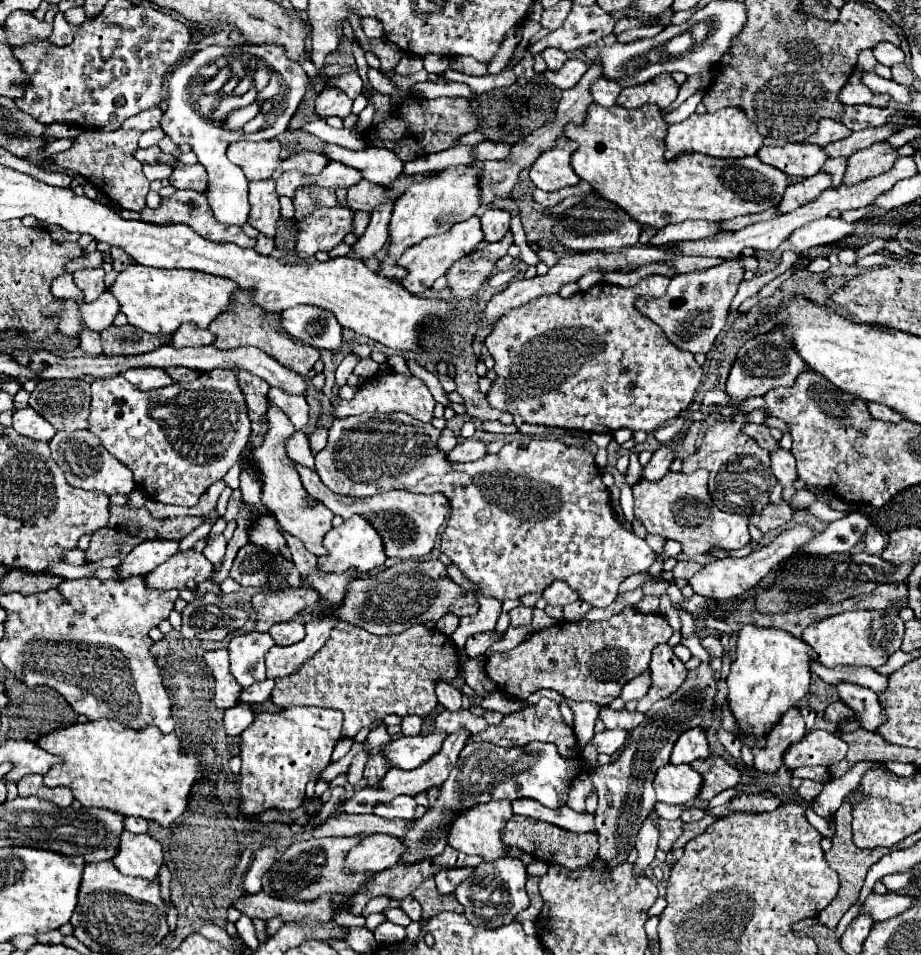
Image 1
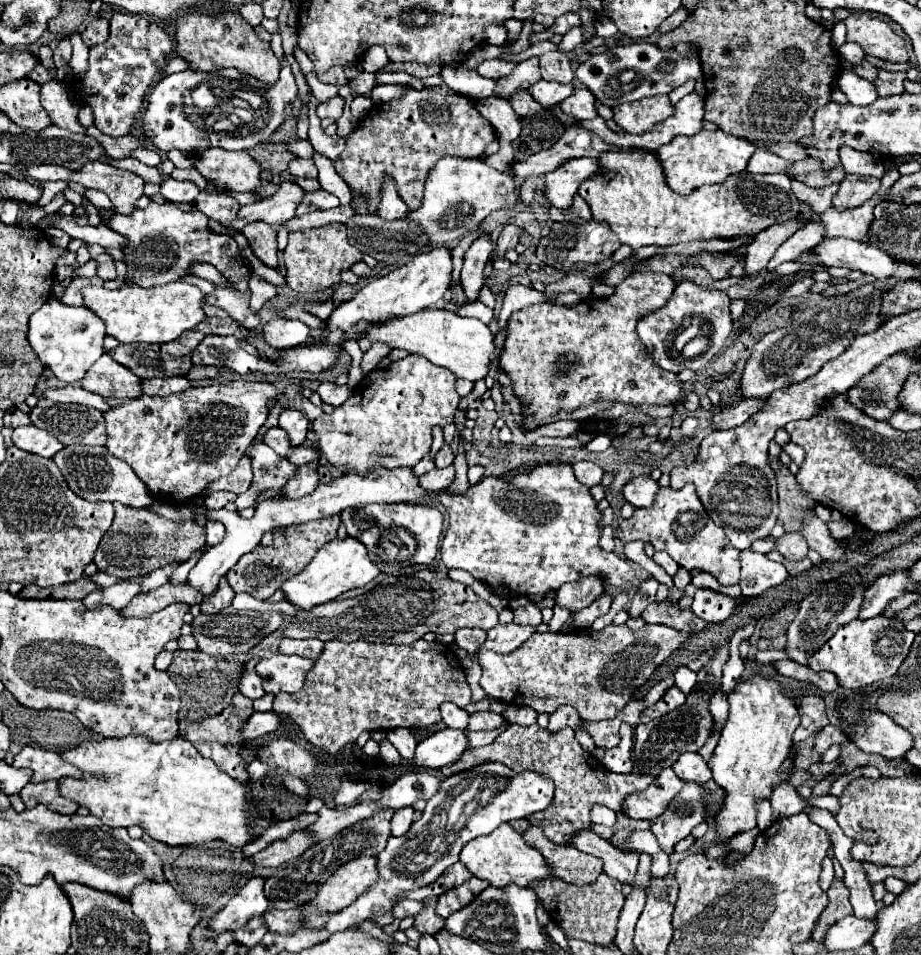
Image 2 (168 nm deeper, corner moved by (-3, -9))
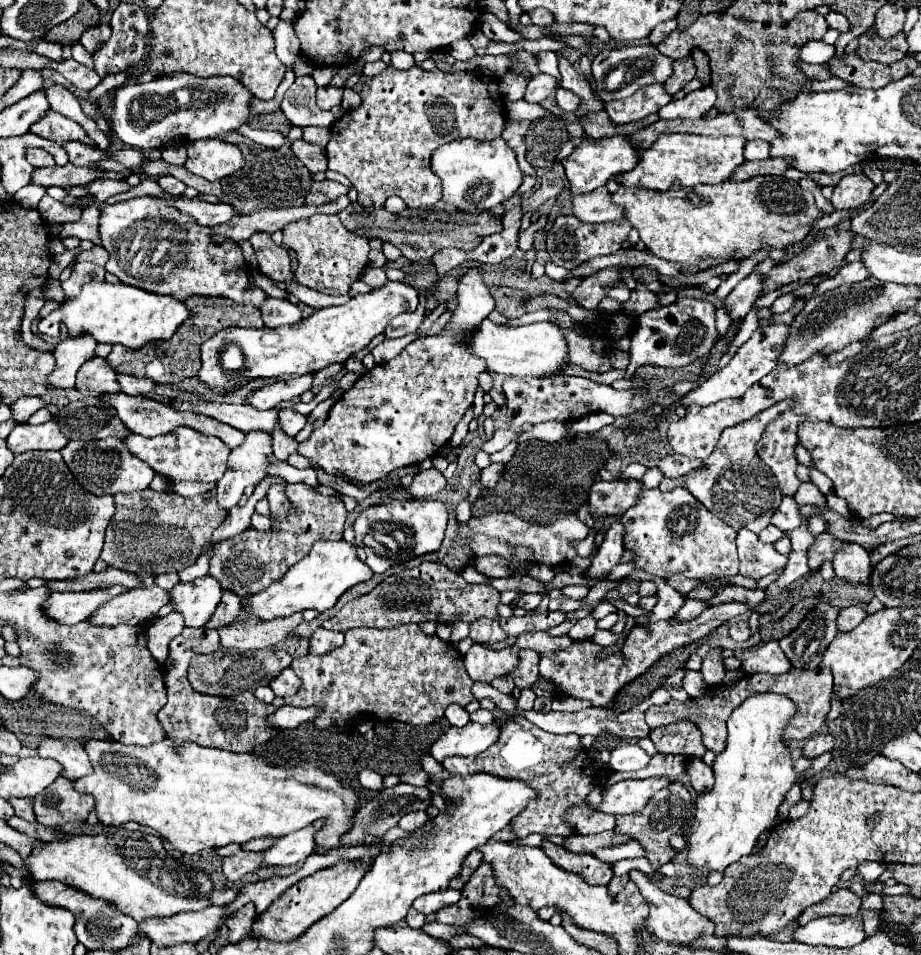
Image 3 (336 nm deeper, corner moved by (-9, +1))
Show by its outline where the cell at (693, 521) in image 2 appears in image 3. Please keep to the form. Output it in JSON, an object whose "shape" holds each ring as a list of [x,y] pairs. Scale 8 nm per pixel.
{"shape":[[[677,487],[669,493],[663,493],[659,489],[649,489],[645,493],[639,493],[637,503],[623,513],[623,525],[627,529],[625,533],[625,549],[633,553],[631,563],[635,569],[641,569],[653,577],[667,579],[675,573],[691,579],[707,579],[707,577],[731,577],[739,573],[739,557],[737,557],[737,547],[735,547],[735,537],[737,531],[729,527],[727,523],[719,521],[713,513],[709,513],[687,489]]]}

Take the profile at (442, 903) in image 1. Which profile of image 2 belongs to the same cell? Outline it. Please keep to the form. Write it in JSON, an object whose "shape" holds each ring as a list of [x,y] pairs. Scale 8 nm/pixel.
{"shape":[[[431,895],[423,901],[423,911],[415,917],[415,925],[413,925],[419,933],[435,935],[437,931],[441,931],[445,927],[445,919],[435,913],[435,905],[437,905],[435,895]]]}

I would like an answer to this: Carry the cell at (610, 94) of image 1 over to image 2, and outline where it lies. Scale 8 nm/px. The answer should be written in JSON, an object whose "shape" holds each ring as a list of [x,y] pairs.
{"shape":[[[585,87],[575,89],[569,99],[561,101],[561,109],[563,109],[563,113],[567,113],[567,115],[579,119],[579,121],[599,117],[599,113],[597,113],[597,97]]]}

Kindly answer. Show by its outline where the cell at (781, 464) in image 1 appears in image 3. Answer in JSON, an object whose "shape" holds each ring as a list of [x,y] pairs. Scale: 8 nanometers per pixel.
{"shape":[[[857,543],[845,545],[841,551],[835,553],[833,569],[835,569],[837,579],[847,581],[851,585],[863,585],[867,583],[869,573],[871,573],[869,553]]]}

